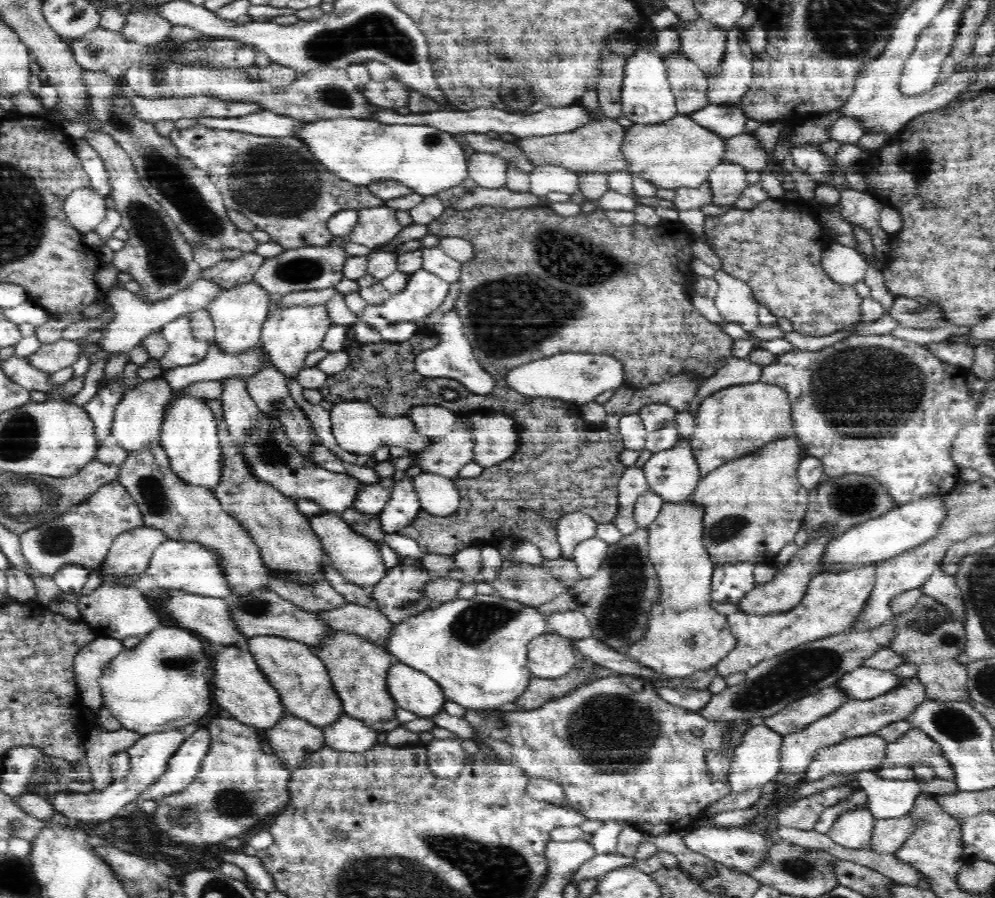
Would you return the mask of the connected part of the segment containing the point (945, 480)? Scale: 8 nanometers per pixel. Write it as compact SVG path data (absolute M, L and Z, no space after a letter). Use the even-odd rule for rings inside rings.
M892 334L884 335L856 335L850 336L845 340L840 340L836 342L833 346L829 348L820 350L820 351L802 351L799 349L794 349L791 352L786 352L786 354L776 356L776 361L773 363L768 363L766 366L761 367L760 381L765 382L766 384L772 384L779 386L781 389L784 389L788 393L789 401L791 402L791 413L793 418L793 428L795 431L795 437L802 446L802 451L805 455L812 455L813 457L819 458L822 461L824 472L824 479L832 480L836 479L838 476L847 475L850 473L861 474L861 475L872 475L873 478L880 484L883 484L883 487L887 488L888 494L891 495L891 498L894 499L896 503L906 504L907 502L912 502L917 498L929 497L929 496L939 496L943 497L945 494L948 494L950 491L954 491L956 486L958 486L959 480L959 466L951 459L951 450L954 439L958 436L958 433L964 428L965 424L968 424L972 418L974 418L975 410L977 409L977 402L970 396L968 387L967 387L967 371L962 370L954 364L948 364L947 362L942 362L938 360L935 356L928 351L928 346L920 346L920 344L915 344L914 342L908 342L908 340L900 340Z

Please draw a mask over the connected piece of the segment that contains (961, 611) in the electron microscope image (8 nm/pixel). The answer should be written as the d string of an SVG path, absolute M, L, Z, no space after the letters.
M941 564L919 588L924 595L931 596L940 604L947 606L951 610L951 614L965 624L966 609L964 601L962 601L962 593L960 593L955 577L946 574L941 568Z

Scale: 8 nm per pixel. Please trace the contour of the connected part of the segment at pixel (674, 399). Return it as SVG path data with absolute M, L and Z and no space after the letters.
M688 376L672 377L668 381L660 382L659 385L650 385L643 389L635 389L632 400L623 408L622 414L632 414L632 412L639 412L639 410L646 405L652 403L664 403L678 412L684 411L688 408L688 403L694 398L697 388L704 382L704 378L695 377L695 380L690 380Z

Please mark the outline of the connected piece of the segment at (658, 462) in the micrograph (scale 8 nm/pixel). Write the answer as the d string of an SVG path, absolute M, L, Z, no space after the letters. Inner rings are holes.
M679 440L673 447L651 454L651 457L643 466L649 491L661 496L665 502L685 502L696 490L702 480L700 469L688 441Z

